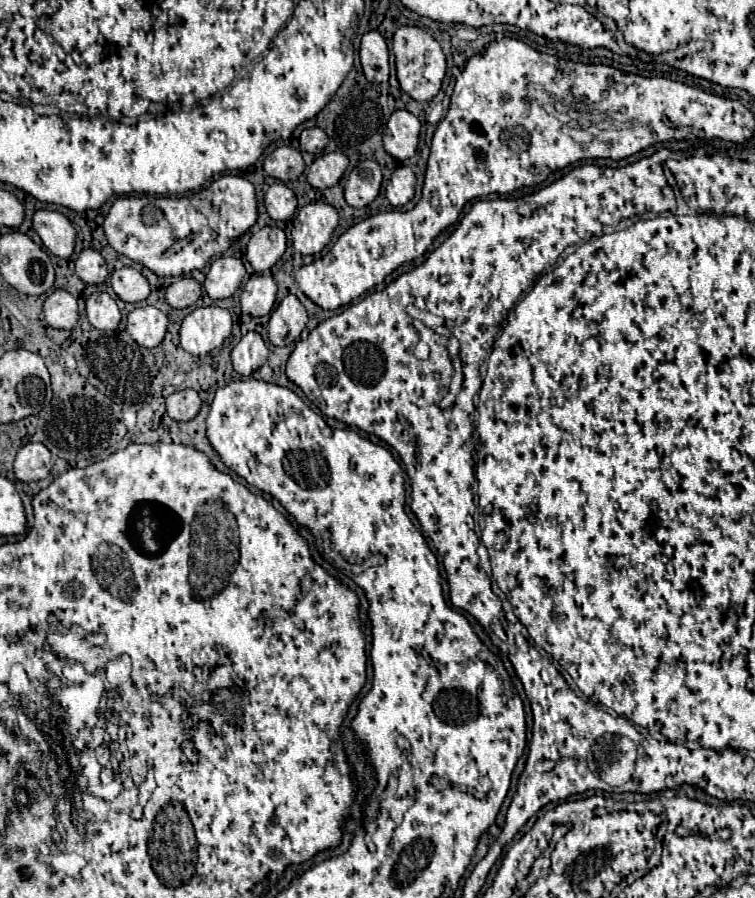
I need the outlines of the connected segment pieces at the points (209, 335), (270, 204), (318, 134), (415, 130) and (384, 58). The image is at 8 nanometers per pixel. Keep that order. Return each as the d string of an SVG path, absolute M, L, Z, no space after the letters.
M218 306L192 310L180 326L180 344L194 356L204 356L218 348L232 332L232 316Z
M274 182L268 192L264 194L264 206L266 206L266 212L270 214L272 220L286 220L294 214L296 210L296 196L294 192L280 184L280 182Z
M308 128L300 134L300 150L310 154L320 154L328 144L328 136L322 128Z
M394 110L384 128L384 148L396 158L404 160L414 156L420 136L420 120L408 110Z
M370 30L362 36L360 60L366 80L370 82L388 80L388 46L380 32Z

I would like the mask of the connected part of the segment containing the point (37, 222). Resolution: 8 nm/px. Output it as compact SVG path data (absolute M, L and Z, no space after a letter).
M36 210L32 222L42 244L52 254L60 258L68 258L74 252L76 230L64 214L56 210Z

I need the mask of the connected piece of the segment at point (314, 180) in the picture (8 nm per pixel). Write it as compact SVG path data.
M342 152L322 154L312 162L312 166L308 170L308 182L320 190L330 188L330 186L338 184L346 166L348 166L348 158Z

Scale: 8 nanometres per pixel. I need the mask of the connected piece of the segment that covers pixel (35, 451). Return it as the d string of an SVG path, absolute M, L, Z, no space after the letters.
M28 442L14 460L14 474L22 482L36 482L48 476L52 468L52 454L42 442Z

